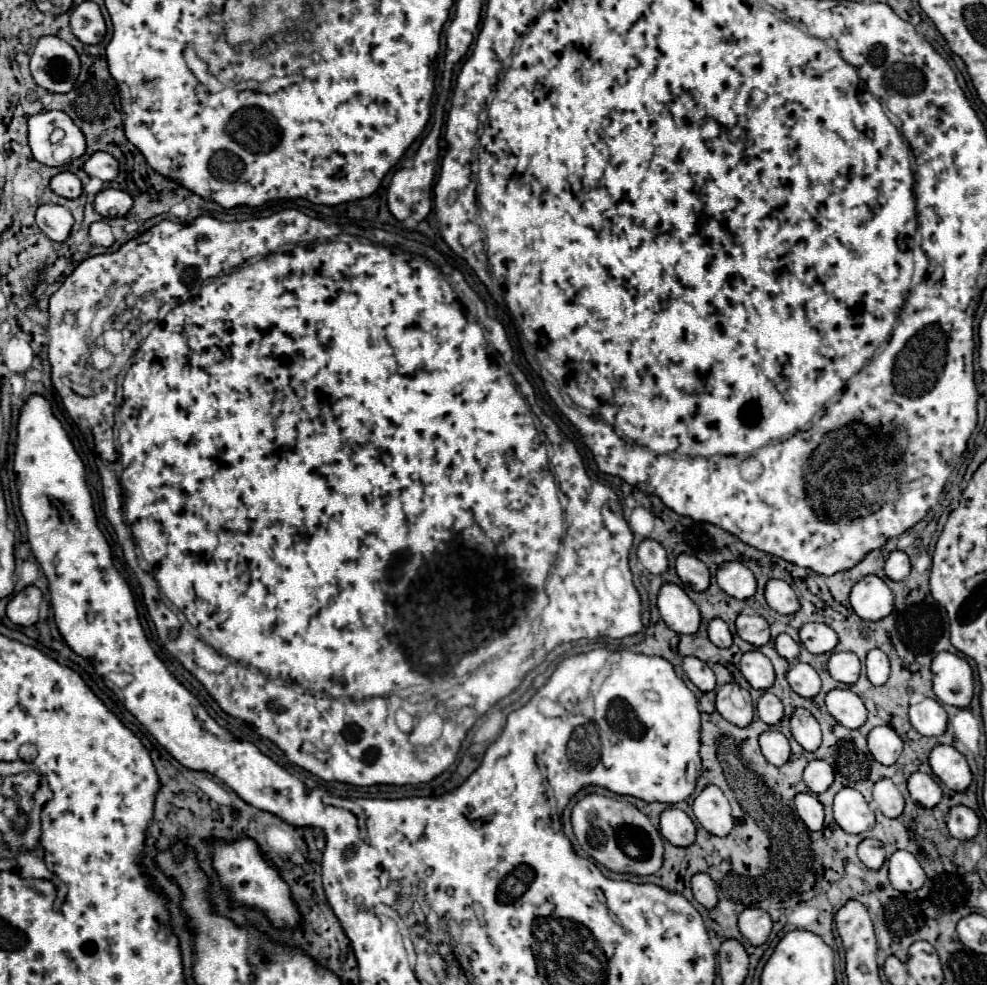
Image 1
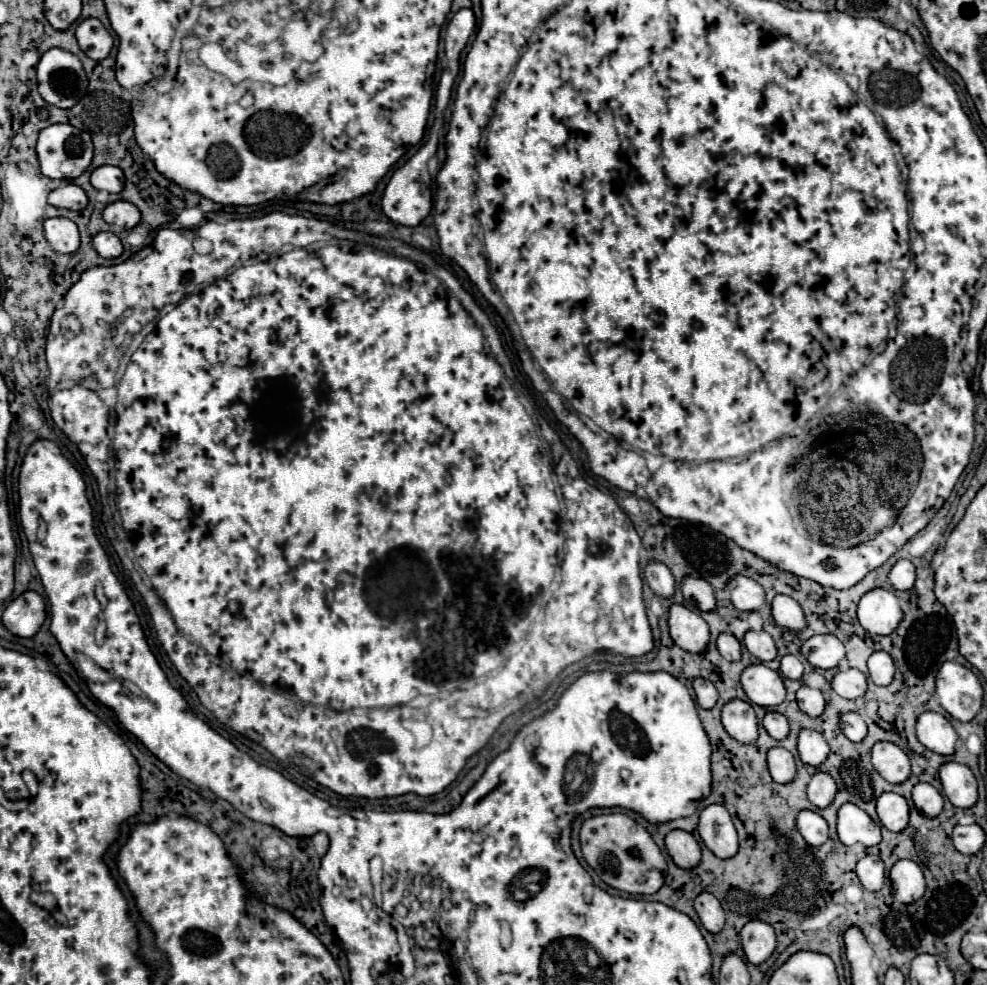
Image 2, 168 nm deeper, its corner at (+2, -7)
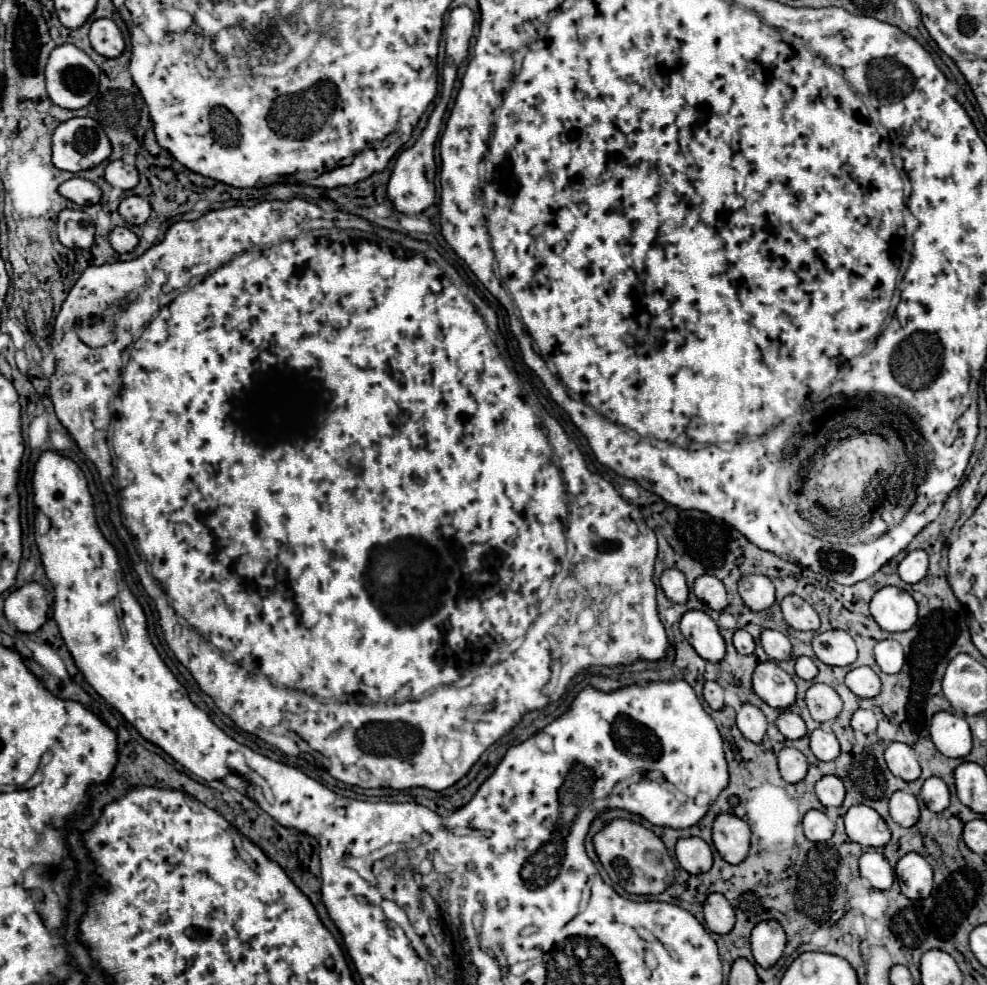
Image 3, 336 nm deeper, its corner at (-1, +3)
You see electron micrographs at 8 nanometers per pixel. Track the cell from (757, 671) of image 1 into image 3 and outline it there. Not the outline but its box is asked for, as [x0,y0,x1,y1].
[752,662,796,710]

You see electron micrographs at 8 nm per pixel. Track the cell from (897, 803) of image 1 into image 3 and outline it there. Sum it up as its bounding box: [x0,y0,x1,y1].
[890,792,920,826]

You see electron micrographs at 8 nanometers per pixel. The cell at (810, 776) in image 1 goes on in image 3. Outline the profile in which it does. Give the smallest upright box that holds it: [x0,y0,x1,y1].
[816,776,844,808]

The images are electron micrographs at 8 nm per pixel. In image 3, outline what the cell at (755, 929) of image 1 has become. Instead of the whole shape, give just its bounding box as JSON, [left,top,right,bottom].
[750,920,786,968]

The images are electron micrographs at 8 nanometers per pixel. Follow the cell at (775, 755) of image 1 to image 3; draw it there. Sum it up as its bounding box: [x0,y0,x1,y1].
[778,748,808,784]

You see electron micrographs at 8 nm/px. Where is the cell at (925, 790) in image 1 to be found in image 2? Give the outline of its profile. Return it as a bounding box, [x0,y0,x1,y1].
[911,784,943,818]

